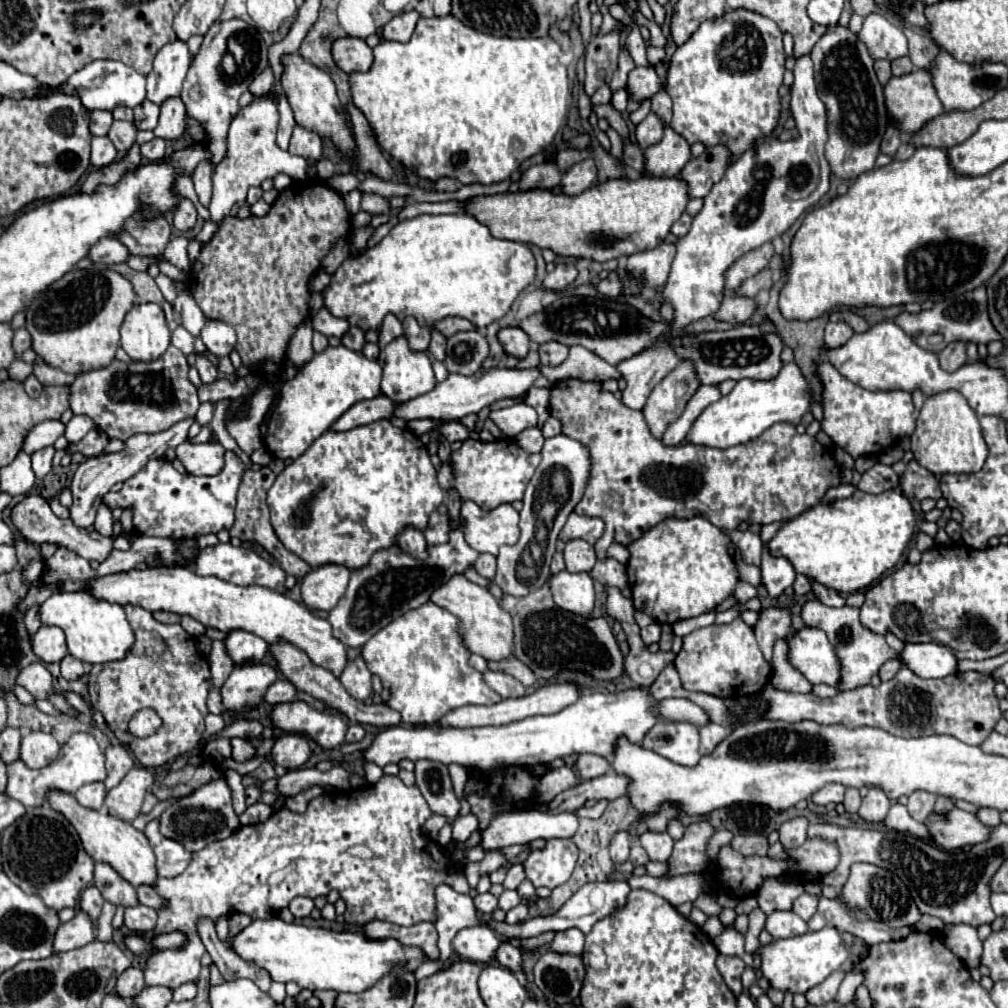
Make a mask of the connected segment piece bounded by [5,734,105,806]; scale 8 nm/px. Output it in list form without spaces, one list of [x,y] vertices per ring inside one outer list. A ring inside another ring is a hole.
[[[73,734],[69,742],[61,748],[57,760],[51,762],[49,766],[41,770],[33,770],[33,768],[27,768],[21,760],[17,760],[7,766],[7,772],[9,772],[9,784],[5,794],[21,802],[23,806],[41,806],[51,790],[75,794],[83,784],[105,780],[105,756],[101,754],[91,734]]]

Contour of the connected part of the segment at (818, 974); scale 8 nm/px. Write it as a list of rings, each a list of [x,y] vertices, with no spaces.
[[[833,928],[759,944],[755,954],[761,958],[761,974],[769,980],[771,988],[781,992],[787,990],[791,994],[805,994],[809,988],[821,984],[833,970],[839,970],[851,958],[847,946],[841,940],[841,934]]]

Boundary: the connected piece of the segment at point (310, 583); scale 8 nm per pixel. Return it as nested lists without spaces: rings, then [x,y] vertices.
[[[325,564],[313,568],[301,580],[301,598],[313,610],[331,612],[339,598],[345,594],[349,582],[349,570],[337,564]]]

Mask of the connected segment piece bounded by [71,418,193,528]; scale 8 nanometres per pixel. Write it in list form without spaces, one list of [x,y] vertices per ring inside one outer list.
[[[193,418],[181,420],[177,422],[177,426],[171,426],[169,430],[161,432],[161,434],[137,434],[133,438],[129,438],[125,442],[125,450],[117,452],[117,454],[101,454],[95,458],[85,460],[75,476],[73,476],[73,484],[71,484],[71,492],[73,492],[73,506],[71,506],[71,520],[75,526],[79,528],[89,528],[95,520],[97,508],[103,500],[103,496],[117,484],[117,482],[125,482],[127,478],[131,478],[133,474],[137,474],[149,460],[153,458],[163,458],[167,448],[177,448],[177,444],[181,444],[187,438],[187,430],[193,424]]]

